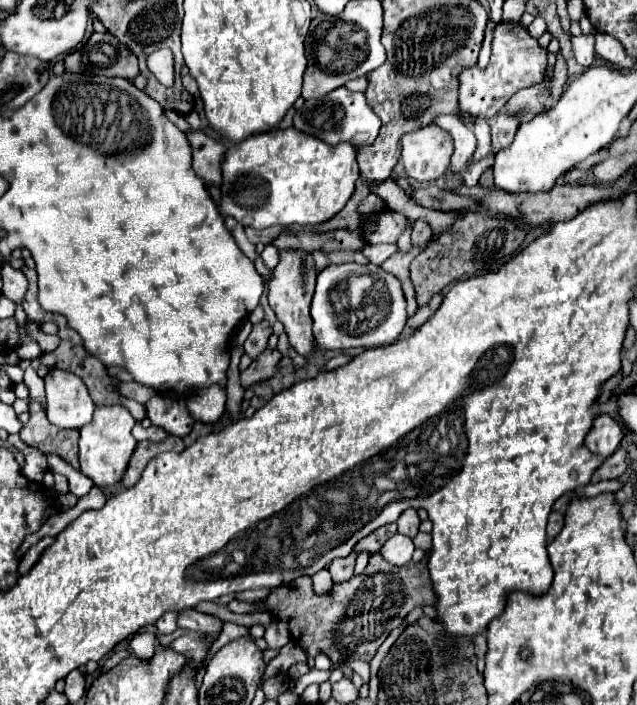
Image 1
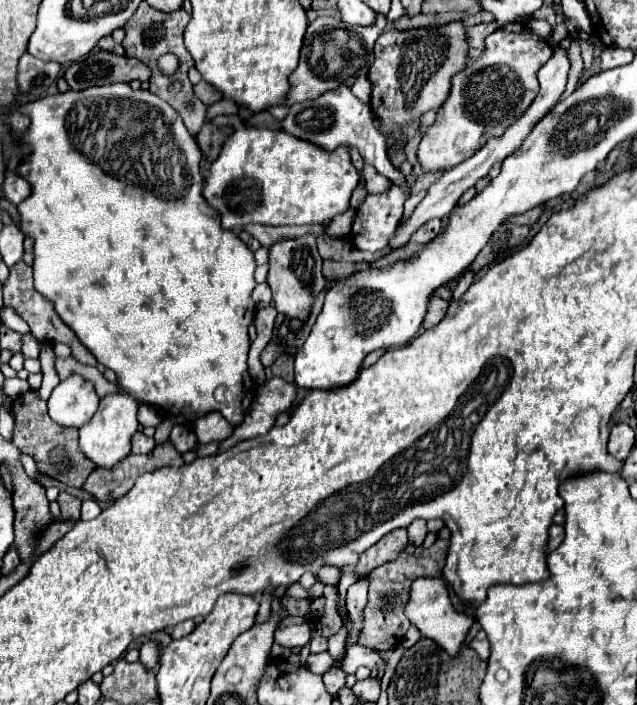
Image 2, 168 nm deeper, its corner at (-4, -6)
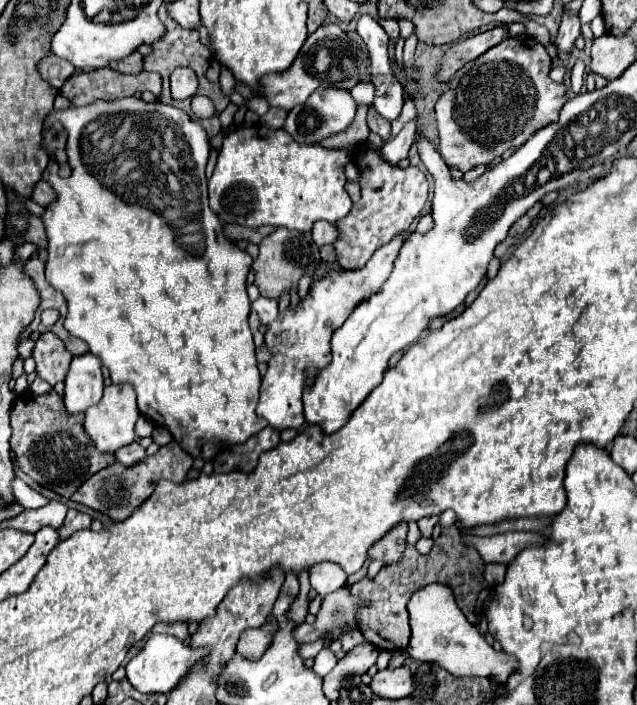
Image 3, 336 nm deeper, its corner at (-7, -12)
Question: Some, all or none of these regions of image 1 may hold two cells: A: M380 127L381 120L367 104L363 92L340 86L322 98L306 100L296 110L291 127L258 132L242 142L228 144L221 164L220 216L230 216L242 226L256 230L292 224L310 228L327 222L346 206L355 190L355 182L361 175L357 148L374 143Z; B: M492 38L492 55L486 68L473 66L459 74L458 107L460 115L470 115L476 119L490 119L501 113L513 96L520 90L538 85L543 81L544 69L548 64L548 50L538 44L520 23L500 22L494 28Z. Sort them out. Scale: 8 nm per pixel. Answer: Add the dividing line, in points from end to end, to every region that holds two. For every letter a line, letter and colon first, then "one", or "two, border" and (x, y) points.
A: two, border (291, 127), (295, 127), (330, 144), (344, 140), (356, 149)
B: one

